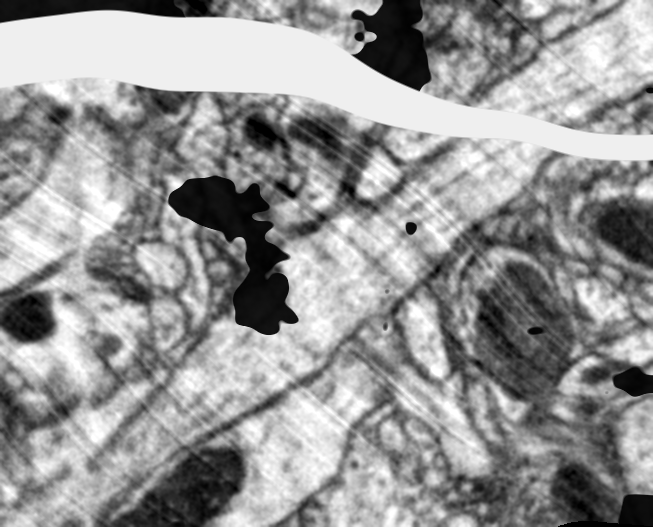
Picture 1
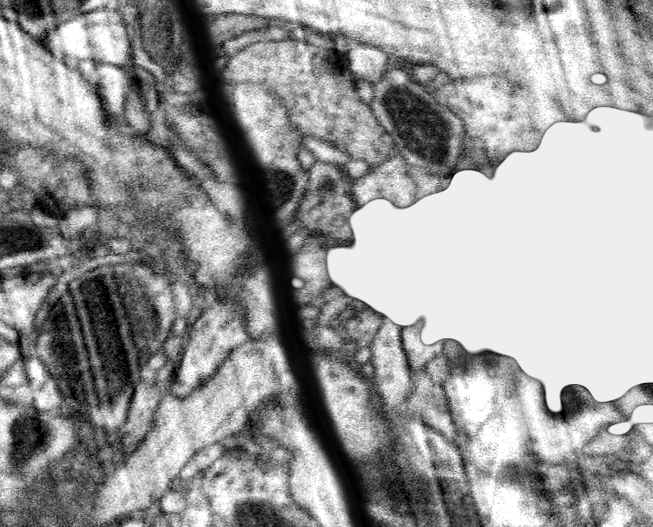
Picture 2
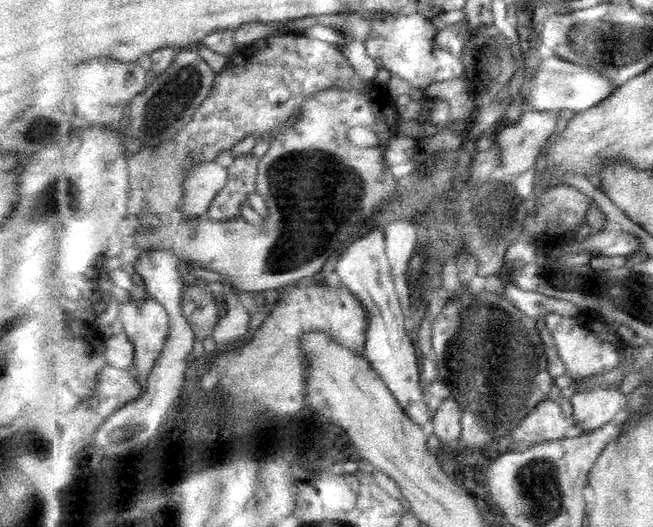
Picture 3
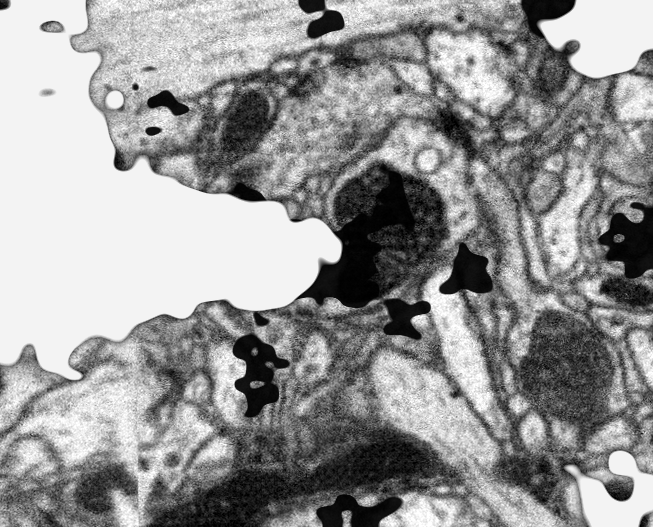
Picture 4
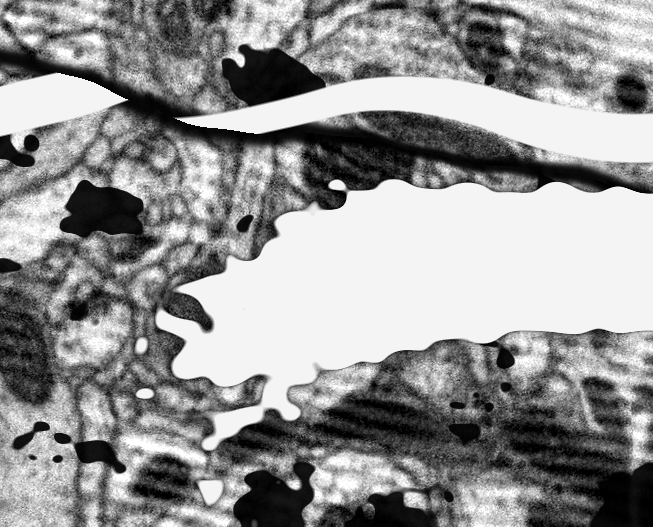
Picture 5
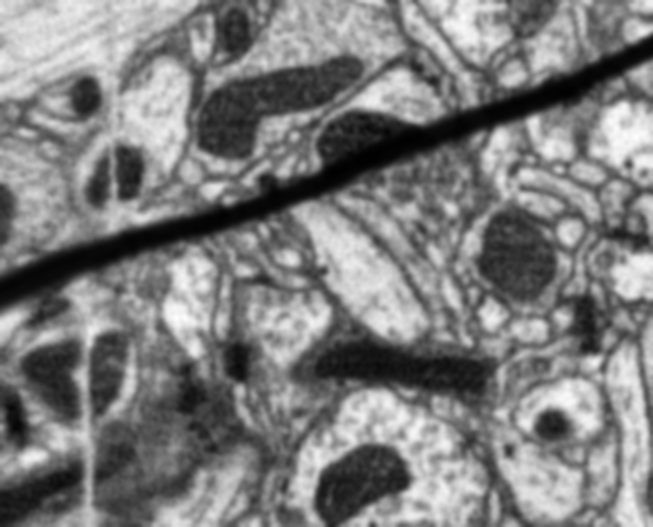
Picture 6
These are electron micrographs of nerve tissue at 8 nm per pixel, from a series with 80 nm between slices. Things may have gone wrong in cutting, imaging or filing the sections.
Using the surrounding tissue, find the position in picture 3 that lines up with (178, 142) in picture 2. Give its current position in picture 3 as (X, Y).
(454, 178)

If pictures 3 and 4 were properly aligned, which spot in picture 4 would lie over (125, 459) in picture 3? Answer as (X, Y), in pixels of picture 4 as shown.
(209, 493)

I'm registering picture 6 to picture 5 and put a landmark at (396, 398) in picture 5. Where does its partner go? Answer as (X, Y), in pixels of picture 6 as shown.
(324, 339)

